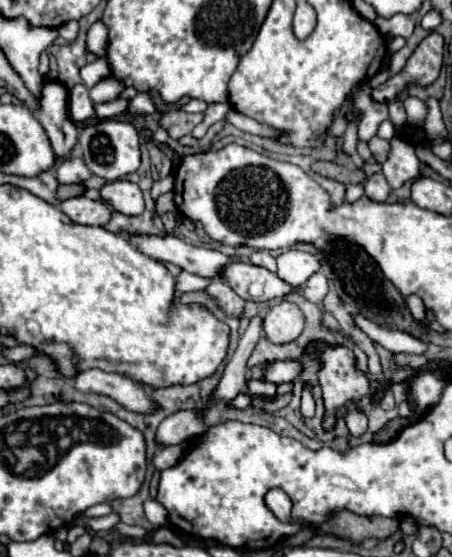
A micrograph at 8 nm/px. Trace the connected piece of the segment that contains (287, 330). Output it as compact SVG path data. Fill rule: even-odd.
M291 302L275 304L263 316L263 332L269 342L273 344L287 344L293 342L303 332L303 314Z

